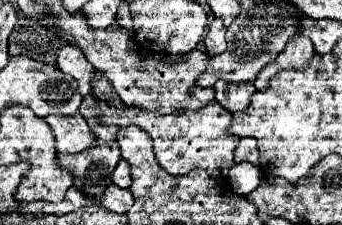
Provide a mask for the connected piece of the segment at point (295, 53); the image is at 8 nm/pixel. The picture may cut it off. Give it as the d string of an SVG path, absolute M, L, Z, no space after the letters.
M300 35L296 37L296 41L288 43L288 49L284 49L284 53L280 53L280 57L276 57L276 61L272 61L272 65L266 65L260 71L260 77L256 79L256 89L264 91L268 89L268 83L272 77L276 77L282 69L304 69L312 57L316 55L312 41L308 41L308 37Z

